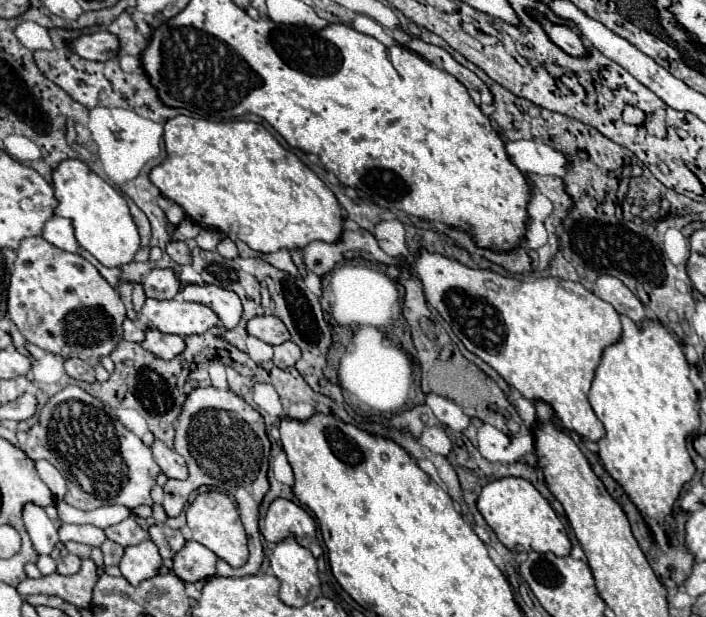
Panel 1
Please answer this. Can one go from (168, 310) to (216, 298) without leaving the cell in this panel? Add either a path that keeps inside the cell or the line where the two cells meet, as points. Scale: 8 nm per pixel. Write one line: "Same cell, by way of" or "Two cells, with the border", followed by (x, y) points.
Two cells, with the border (178, 298), (184, 301), (201, 303), (202, 305), (206, 305), (206, 307), (209, 307), (218, 316), (218, 326)

